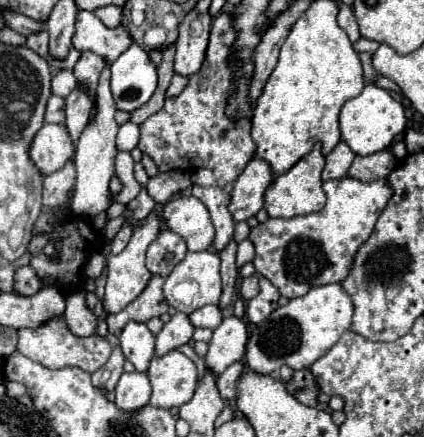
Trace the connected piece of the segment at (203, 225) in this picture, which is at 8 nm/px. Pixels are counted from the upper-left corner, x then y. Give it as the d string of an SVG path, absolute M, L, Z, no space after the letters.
M181 195L165 203L163 223L181 235L189 251L205 251L211 247L215 229L207 207L193 195Z

